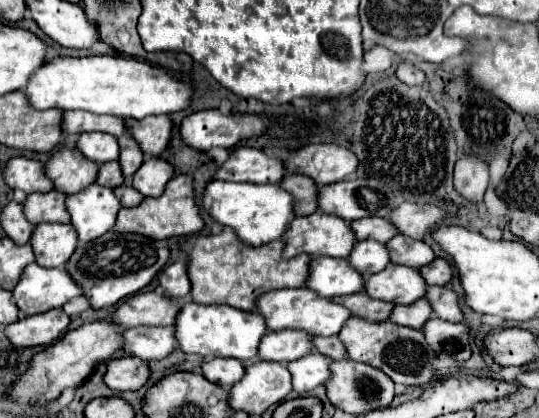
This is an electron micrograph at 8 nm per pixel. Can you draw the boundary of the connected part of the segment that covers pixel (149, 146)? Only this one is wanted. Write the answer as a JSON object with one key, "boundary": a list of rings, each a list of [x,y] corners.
{"boundary":[[[149,116],[143,120],[125,118],[125,126],[129,126],[129,136],[139,142],[143,152],[159,156],[171,138],[171,118],[169,116]]]}

